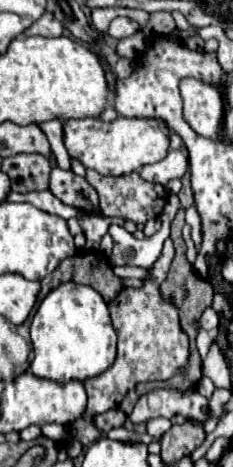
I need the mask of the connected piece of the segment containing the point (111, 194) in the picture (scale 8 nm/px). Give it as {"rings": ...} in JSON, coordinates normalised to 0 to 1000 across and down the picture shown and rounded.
{"rings":[[[369,366],[369,388],[421,409],[429,422],[429,452],[455,465],[524,465],[575,478],[627,478],[644,465],[678,465],[695,456],[695,443],[712,435],[712,409],[695,400],[678,400],[670,392],[635,392],[618,388],[584,366],[549,370],[549,375],[515,375],[515,379],[446,379],[412,366]]]}

